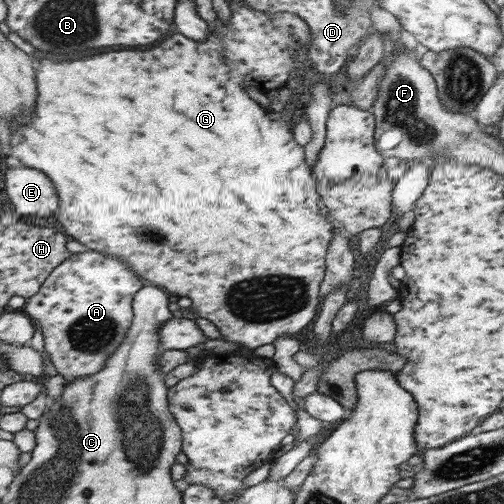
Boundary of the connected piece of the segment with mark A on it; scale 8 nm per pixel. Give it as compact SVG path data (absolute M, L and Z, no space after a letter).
M87 250L81 254L72 254L54 273L47 278L42 289L34 297L28 299L22 310L42 330L45 350L50 355L57 372L67 382L73 382L83 376L93 376L99 372L113 354L123 344L128 330L135 318L134 298L143 287L151 283L139 278L131 268L125 266L119 258L111 258L98 251Z

